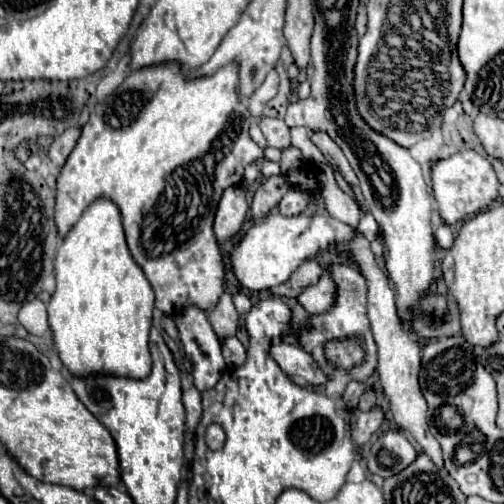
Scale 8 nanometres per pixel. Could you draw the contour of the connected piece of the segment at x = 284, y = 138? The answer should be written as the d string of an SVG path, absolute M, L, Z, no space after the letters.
M262 117L260 119L260 129L268 141L268 145L272 147L290 147L290 129L284 123L284 119L276 119L276 117Z

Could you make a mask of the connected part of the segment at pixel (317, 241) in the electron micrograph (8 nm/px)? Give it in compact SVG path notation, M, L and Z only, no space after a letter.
M272 211L264 221L254 223L234 245L230 253L230 265L234 277L252 291L264 291L288 281L292 271L306 259L314 257L320 249L326 249L330 241L346 241L354 237L354 229L334 217L326 215L296 215L284 217Z

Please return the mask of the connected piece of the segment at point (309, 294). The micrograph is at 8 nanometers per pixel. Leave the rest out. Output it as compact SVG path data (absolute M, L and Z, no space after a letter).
M324 273L318 283L308 285L298 295L298 303L308 313L324 313L334 305L334 293L336 293L336 285L334 285L332 277L328 273Z

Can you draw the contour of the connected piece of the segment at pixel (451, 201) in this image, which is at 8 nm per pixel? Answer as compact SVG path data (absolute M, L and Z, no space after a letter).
M460 151L446 159L438 159L430 165L430 187L438 203L438 213L446 225L456 225L472 213L488 207L498 197L498 179L488 159L476 151Z

